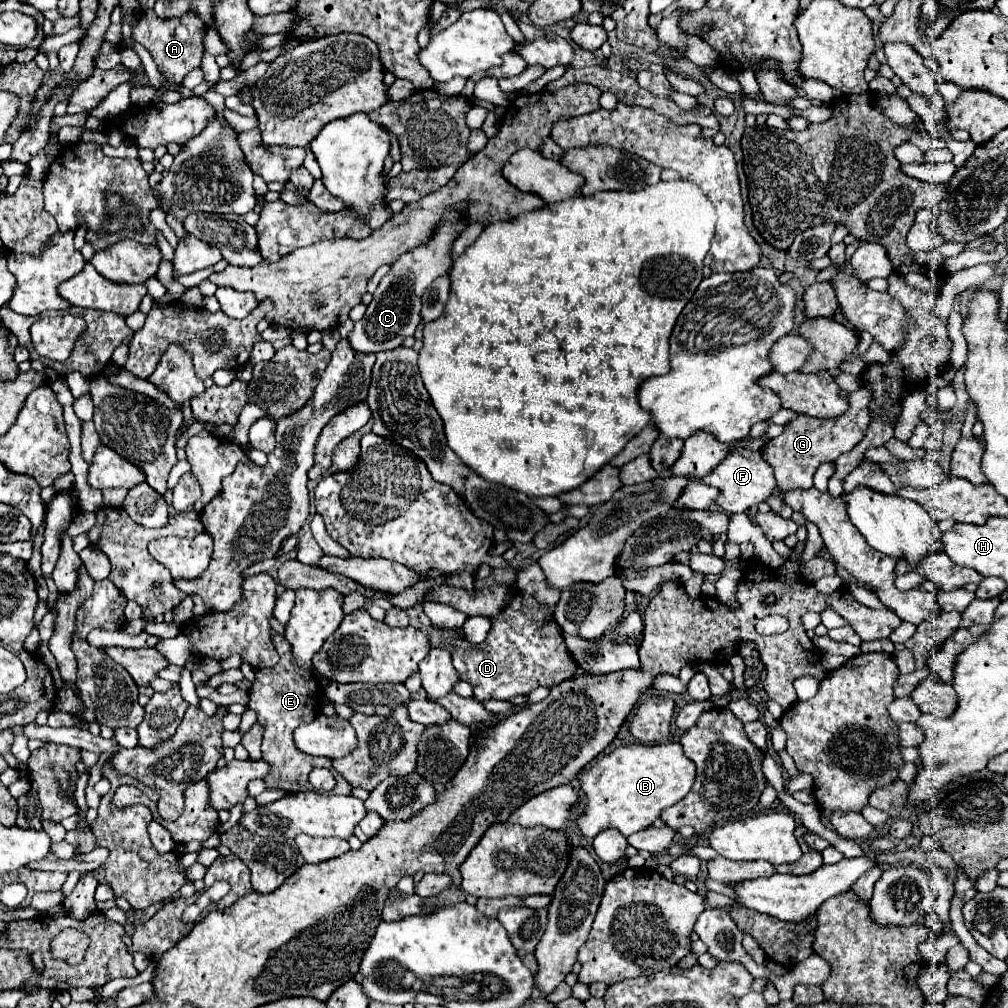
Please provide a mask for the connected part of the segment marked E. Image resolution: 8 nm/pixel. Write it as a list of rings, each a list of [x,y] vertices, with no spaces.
[[[271,632],[273,638],[273,646],[279,652],[279,662],[273,668],[261,668],[255,672],[255,682],[249,694],[249,708],[257,712],[257,720],[261,724],[265,724],[265,732],[263,732],[263,740],[261,744],[262,760],[269,764],[269,774],[265,776],[267,788],[271,790],[285,790],[285,792],[299,792],[305,790],[305,784],[309,784],[309,772],[313,768],[327,768],[327,770],[335,770],[331,766],[331,760],[325,758],[313,758],[313,756],[305,756],[301,752],[297,752],[297,748],[293,748],[293,730],[303,724],[303,722],[311,722],[321,706],[321,690],[319,684],[313,676],[313,672],[301,672],[301,668],[297,668],[291,662],[289,656],[289,642],[277,634]]]

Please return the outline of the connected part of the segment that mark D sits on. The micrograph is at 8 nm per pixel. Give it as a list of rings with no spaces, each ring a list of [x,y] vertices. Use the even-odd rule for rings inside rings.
[[[511,584],[511,598],[507,606],[491,620],[491,630],[483,644],[477,648],[457,648],[453,652],[453,666],[459,680],[473,686],[473,698],[483,700],[509,700],[515,696],[527,696],[537,686],[555,686],[569,680],[577,672],[577,664],[565,648],[561,626],[553,620],[549,606],[539,604],[531,594],[521,592]]]

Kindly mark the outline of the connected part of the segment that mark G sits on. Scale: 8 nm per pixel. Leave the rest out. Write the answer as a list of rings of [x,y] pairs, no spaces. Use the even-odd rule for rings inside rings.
[[[859,388],[855,392],[847,392],[845,398],[849,400],[849,408],[845,414],[827,420],[813,418],[813,416],[797,416],[795,420],[785,424],[785,430],[777,438],[769,440],[763,446],[761,456],[773,468],[775,480],[783,490],[811,488],[813,474],[823,462],[835,462],[839,454],[849,452],[857,442],[863,440],[865,428],[869,424],[869,412],[867,412],[869,390]]]

